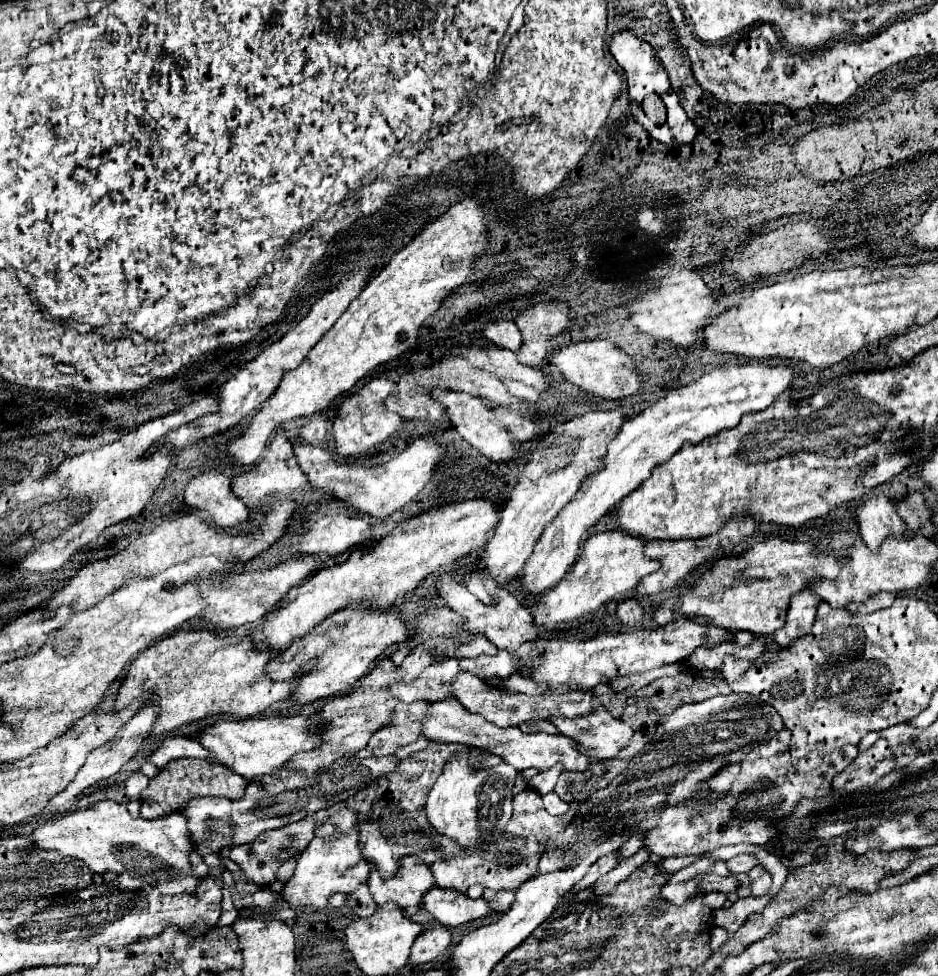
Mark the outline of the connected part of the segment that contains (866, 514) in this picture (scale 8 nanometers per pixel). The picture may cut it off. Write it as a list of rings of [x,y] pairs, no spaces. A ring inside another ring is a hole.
[[[871,497],[855,513],[861,537],[873,553],[879,553],[883,541],[905,535],[905,523],[887,497]]]

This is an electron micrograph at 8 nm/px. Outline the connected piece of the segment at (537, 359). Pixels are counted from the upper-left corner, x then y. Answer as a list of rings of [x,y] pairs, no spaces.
[[[539,303],[529,305],[519,317],[517,327],[523,333],[523,347],[517,353],[523,365],[541,367],[545,363],[545,347],[549,341],[559,339],[569,331],[567,305]]]

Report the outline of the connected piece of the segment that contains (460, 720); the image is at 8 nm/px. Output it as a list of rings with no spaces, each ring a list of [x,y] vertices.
[[[449,697],[445,701],[435,701],[429,707],[429,713],[423,721],[423,735],[433,741],[447,741],[447,743],[459,743],[467,747],[487,749],[499,757],[503,757],[505,763],[513,765],[517,771],[525,771],[529,767],[535,767],[537,771],[547,771],[561,763],[565,771],[581,771],[587,769],[589,757],[579,753],[577,745],[563,737],[563,735],[547,735],[547,733],[523,733],[519,727],[497,727],[489,721],[483,721],[481,715],[467,713],[455,697]]]

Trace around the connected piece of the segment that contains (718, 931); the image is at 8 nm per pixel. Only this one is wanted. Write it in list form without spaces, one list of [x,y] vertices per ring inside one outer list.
[[[713,927],[711,933],[709,933],[709,947],[711,947],[713,951],[717,951],[717,949],[719,949],[723,943],[727,943],[733,935],[735,935],[733,931],[727,931],[727,929],[723,929],[723,927]]]

